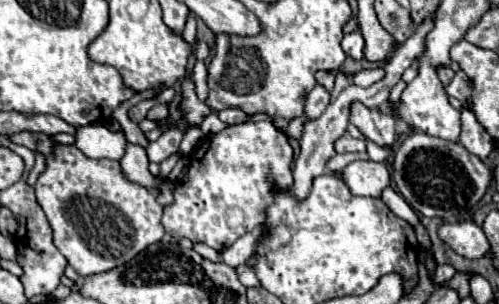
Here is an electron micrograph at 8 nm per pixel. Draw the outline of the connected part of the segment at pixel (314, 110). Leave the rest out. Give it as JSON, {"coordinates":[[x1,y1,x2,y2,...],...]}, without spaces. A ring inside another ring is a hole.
{"coordinates":[[316,84,316,86,310,90,308,100,306,100,306,108,304,108,308,120,318,118,318,116,328,108,328,104,330,104,330,92,328,92,324,86]]}

